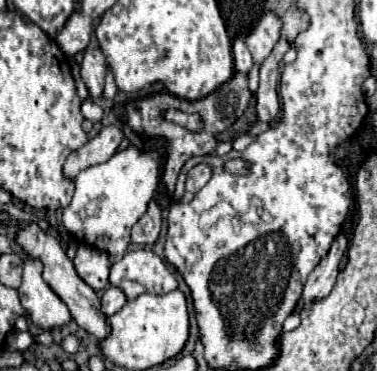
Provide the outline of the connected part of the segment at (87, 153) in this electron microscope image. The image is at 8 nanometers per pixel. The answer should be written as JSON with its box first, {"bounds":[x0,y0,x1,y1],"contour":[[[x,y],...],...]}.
{"bounds":[65,124,123,178],"contour":[[[109,124],[109,126],[103,126],[103,130],[91,138],[83,148],[75,150],[67,162],[65,162],[65,176],[67,178],[75,178],[81,170],[89,168],[89,166],[95,166],[95,164],[101,164],[105,160],[109,160],[109,156],[113,156],[113,152],[119,148],[119,144],[123,142],[123,132],[121,128]]]}

